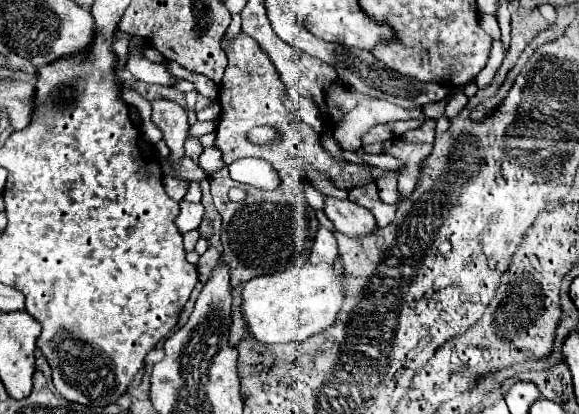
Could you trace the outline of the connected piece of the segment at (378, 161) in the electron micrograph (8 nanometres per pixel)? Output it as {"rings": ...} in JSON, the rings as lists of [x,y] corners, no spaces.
{"rings":[[[380,153],[380,155],[362,155],[362,161],[366,165],[378,167],[378,169],[392,169],[392,171],[396,171],[402,165],[398,159],[394,159],[390,155],[384,155],[384,153]]]}

